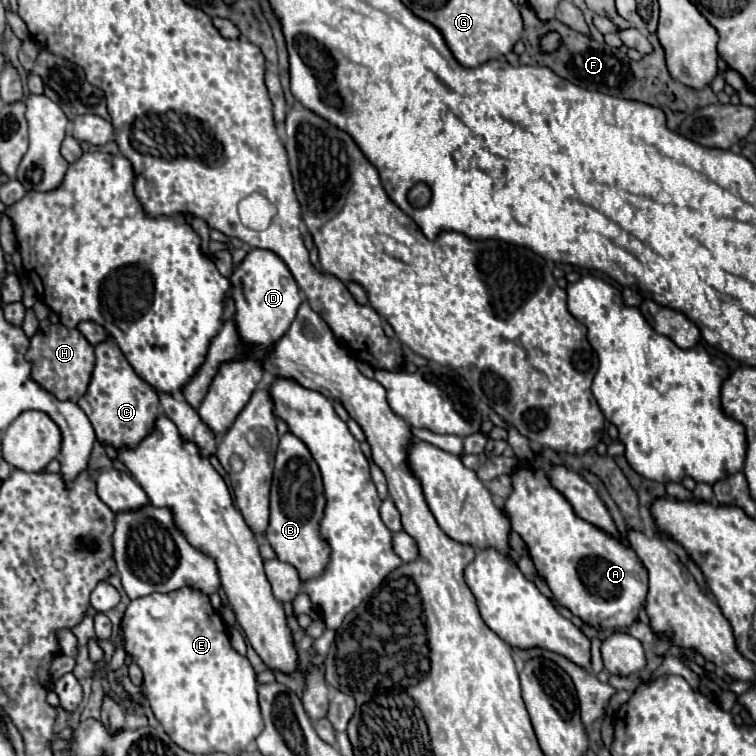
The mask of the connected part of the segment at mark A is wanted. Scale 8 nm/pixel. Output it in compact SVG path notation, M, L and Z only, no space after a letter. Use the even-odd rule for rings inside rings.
M520 467L512 473L514 491L506 499L506 511L510 515L512 529L524 539L528 553L534 561L538 575L548 583L554 597L578 615L586 625L594 629L628 629L632 623L638 621L638 611L646 605L648 595L648 571L638 559L638 555L622 543L622 539L582 521L574 511L572 505L564 499L560 491L556 491L544 471L532 473L530 467Z

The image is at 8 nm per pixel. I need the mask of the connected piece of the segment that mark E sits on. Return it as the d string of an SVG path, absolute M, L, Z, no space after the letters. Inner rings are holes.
M182 587L172 593L152 593L134 599L124 613L122 629L126 637L126 653L132 655L134 663L138 663L144 673L144 695L154 717L162 723L164 731L178 747L200 755L218 751L238 755L262 733L264 721L258 707L256 673L250 661L232 649L224 621L212 609L206 595L196 589Z

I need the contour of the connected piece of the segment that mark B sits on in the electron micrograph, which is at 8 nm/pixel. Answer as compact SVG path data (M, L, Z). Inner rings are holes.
M292 433L282 435L276 451L276 465L274 465L274 479L272 479L270 523L264 537L272 545L280 561L286 561L296 567L302 581L322 575L328 565L330 547L326 545L326 541L318 531L324 505L326 499L322 489L322 477L308 447Z

